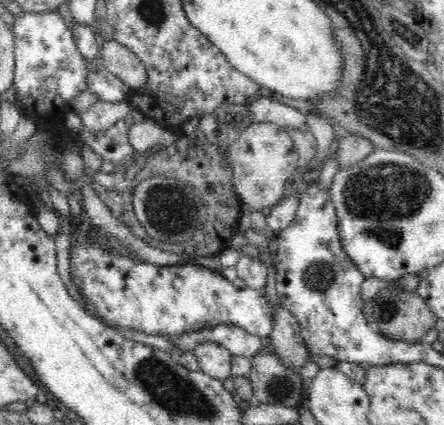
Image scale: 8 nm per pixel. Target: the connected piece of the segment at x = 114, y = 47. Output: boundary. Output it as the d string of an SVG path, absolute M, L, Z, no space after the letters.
M112 39L101 42L101 58L106 70L118 76L131 90L142 89L148 76L142 60L125 45Z

